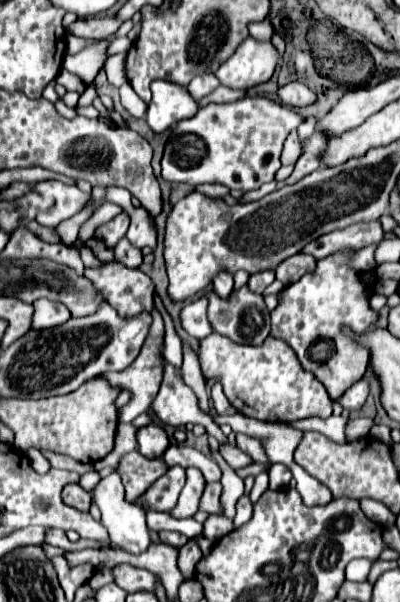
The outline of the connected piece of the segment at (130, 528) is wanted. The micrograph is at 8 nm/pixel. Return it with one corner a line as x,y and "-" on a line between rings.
112,472
106,478
102,478
96,484
96,488
92,490
92,496
94,496
94,502
98,504
98,508
102,512
102,524
106,526
106,530
110,534
110,540
118,548
122,548
122,550
126,550
130,554
142,554
154,544
152,532
150,532
150,528
146,524
146,512
142,508
138,508
138,506
134,506
134,504
124,500
122,480
120,480
118,472

